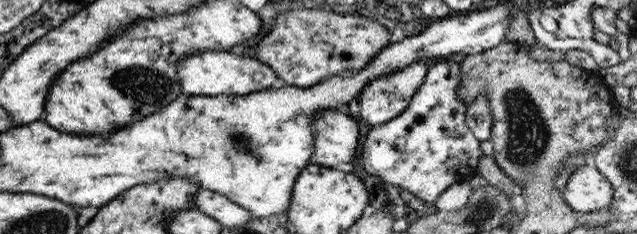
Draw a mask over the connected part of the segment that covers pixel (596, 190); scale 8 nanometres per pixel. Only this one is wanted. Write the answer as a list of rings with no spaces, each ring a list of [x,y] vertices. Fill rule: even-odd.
[[[583,165],[566,179],[561,196],[577,214],[609,209],[613,204],[613,187],[597,169]]]

